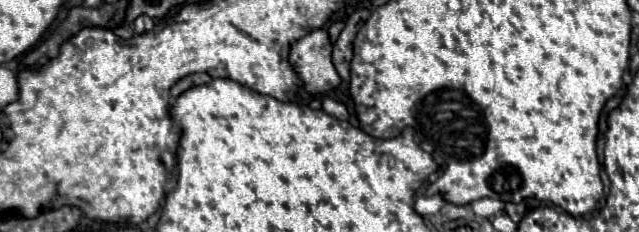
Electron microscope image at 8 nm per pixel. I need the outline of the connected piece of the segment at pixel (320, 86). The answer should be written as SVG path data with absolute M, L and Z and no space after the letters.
M326 30L308 32L304 38L292 42L288 60L310 94L330 92L340 84L340 76L332 64L332 44Z

